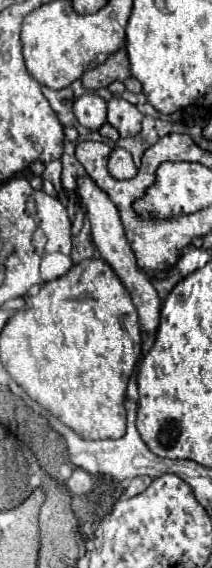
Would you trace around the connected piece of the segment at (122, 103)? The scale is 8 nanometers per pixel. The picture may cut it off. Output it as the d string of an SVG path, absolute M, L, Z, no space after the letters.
M114 96L112 100L108 100L108 124L114 126L122 138L136 136L140 132L142 114L136 110L134 104Z

